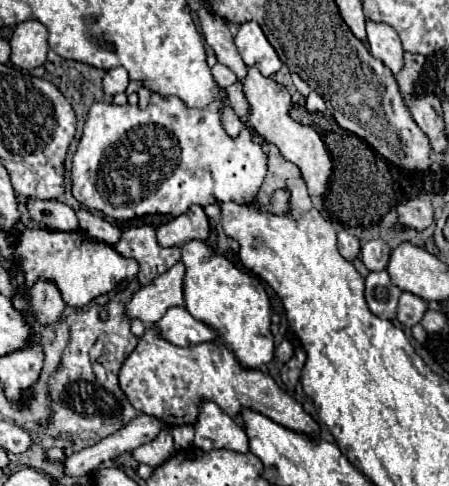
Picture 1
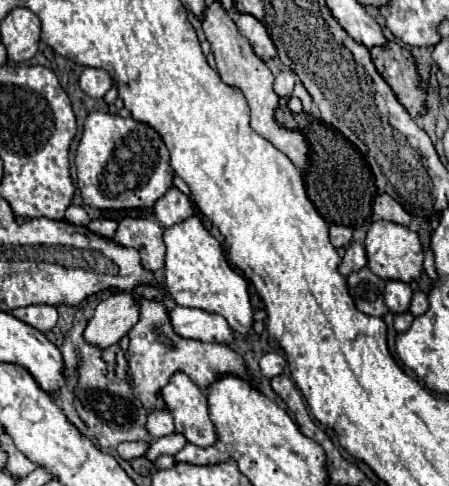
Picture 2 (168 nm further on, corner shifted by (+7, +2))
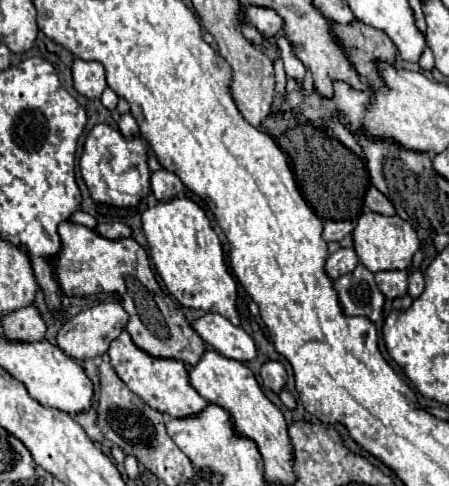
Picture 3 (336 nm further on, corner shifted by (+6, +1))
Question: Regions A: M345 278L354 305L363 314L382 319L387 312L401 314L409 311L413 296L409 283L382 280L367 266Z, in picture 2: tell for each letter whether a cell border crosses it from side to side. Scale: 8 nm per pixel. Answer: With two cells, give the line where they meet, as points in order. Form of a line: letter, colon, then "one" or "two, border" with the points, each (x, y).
A: two, border (385, 280), (383, 302), (389, 311)

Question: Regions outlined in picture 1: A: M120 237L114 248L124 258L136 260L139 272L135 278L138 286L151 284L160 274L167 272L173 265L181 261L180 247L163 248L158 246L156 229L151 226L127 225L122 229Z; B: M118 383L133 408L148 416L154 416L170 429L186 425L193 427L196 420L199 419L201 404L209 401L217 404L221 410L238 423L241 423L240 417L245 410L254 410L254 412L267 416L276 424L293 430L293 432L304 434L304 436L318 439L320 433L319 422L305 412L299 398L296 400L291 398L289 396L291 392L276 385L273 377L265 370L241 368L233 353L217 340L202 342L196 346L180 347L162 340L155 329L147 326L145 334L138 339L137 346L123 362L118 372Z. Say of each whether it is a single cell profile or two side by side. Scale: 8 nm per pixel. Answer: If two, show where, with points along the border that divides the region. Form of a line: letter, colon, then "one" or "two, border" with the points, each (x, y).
A: one
B: one

